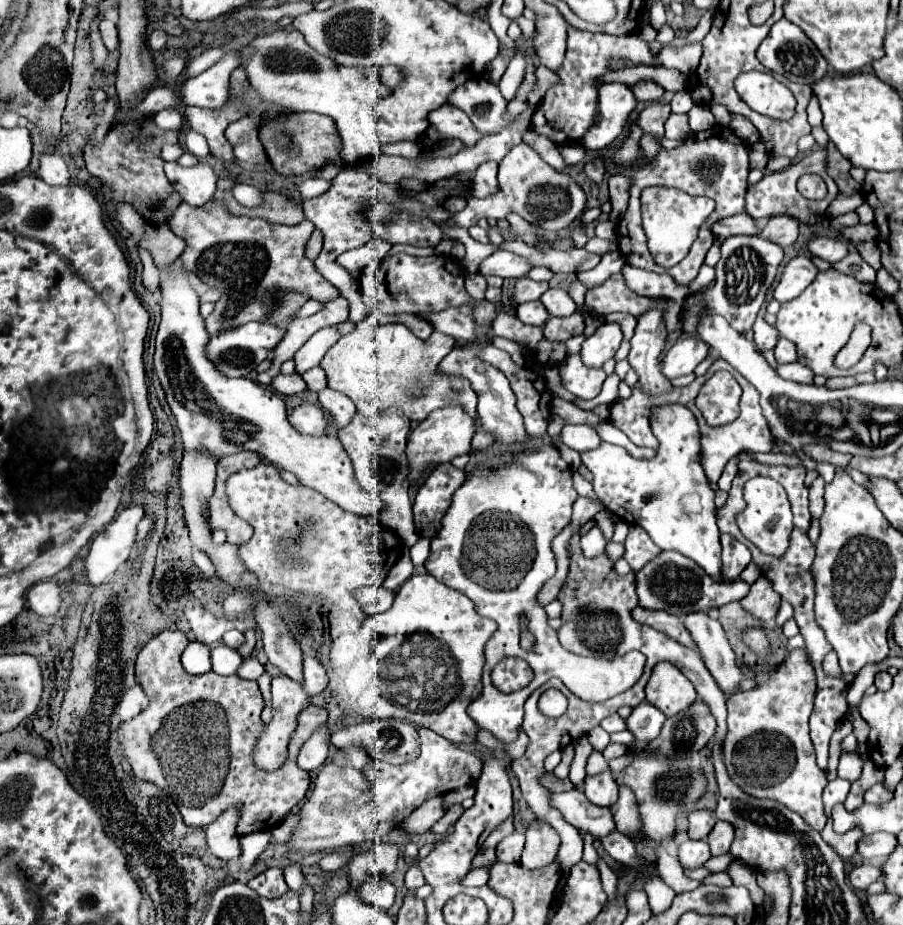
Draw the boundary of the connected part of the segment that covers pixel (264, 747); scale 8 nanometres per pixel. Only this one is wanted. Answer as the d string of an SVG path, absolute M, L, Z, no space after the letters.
M286 675L272 679L272 709L274 709L272 719L264 727L264 731L256 743L256 749L254 749L254 763L262 771L276 771L278 767L284 765L284 761L288 757L288 743L290 743L290 737L296 729L296 717L304 707L308 707L308 695L304 693L300 683L292 681Z

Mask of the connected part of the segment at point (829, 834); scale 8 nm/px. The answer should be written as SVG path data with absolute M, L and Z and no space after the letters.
M831 817L827 818L824 831L822 831L822 837L830 843L830 847L832 847L834 851L838 851L838 855L840 855L842 859L850 859L850 857L856 855L858 839L860 839L862 835L864 835L864 833L862 833L860 827L854 827L854 829L850 829L850 831L844 833L844 835L836 835L833 830L833 821Z

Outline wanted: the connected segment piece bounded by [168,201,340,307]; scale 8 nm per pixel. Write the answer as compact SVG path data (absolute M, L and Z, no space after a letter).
M210 201L204 207L190 207L188 203L182 203L168 225L188 243L188 249L180 257L184 267L194 271L204 283L224 289L230 303L236 307L242 305L240 301L244 299L256 299L260 293L254 293L254 289L292 289L322 303L340 295L340 291L328 283L304 255L304 243L314 231L314 225L308 219L294 227L272 225L266 219L234 217L218 201Z

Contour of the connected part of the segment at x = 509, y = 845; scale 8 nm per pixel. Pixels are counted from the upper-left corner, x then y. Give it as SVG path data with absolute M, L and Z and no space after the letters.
M512 833L496 847L496 857L502 863L518 863L524 849L524 833Z

